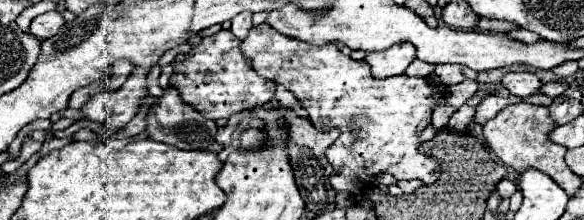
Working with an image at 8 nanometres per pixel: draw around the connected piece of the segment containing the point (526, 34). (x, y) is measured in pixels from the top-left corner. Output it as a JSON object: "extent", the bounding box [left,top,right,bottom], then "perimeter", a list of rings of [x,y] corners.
{"extent":[510,28,542,44],"perimeter":[[[522,28],[520,32],[518,32],[518,30],[510,32],[510,36],[512,36],[512,38],[516,38],[516,40],[520,40],[520,42],[524,42],[524,44],[536,44],[536,42],[540,42],[540,40],[542,40],[538,34],[532,34],[530,30],[524,30],[524,28]]]}

